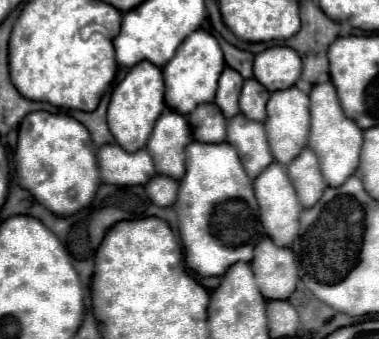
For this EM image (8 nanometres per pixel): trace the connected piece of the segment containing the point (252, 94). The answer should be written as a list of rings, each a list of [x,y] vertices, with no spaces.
[[[256,79],[244,81],[242,95],[240,95],[240,111],[254,121],[264,121],[266,119],[266,103],[268,103],[270,93],[266,87],[262,87]]]

